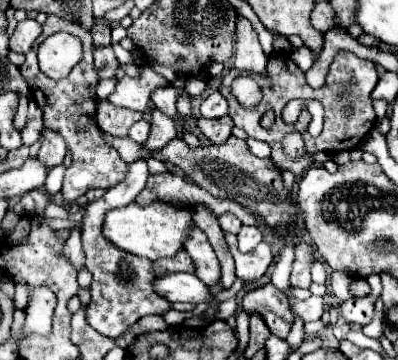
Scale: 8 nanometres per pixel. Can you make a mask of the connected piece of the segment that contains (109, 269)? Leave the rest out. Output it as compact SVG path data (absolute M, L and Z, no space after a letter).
M144 159L130 163L130 171L126 179L118 183L118 187L108 189L102 199L90 201L82 217L82 247L86 253L86 269L92 273L92 285L90 285L92 301L88 305L86 319L98 333L112 339L118 339L120 335L124 335L140 317L150 313L162 315L164 311L170 309L170 303L150 289L150 279L154 279L152 261L130 255L126 251L118 251L118 247L110 247L106 239L102 239L102 231L100 231L104 213L108 209L124 207L126 203L134 201L138 191L144 189L146 177L148 177L148 167Z

